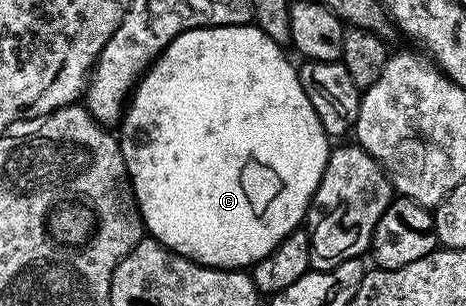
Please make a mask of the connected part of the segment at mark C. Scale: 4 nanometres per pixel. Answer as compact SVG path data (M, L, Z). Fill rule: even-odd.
M256 25L205 26L176 36L176 40L168 44L166 51L138 79L120 119L120 145L126 170L130 174L130 187L134 190L134 199L138 201L138 210L142 214L145 233L161 246L166 246L172 252L190 258L202 266L217 266L219 270L250 268L254 263L264 260L264 256L272 253L292 231L305 223L306 212L310 209L310 202L314 199L314 193L330 159L332 142L324 132L300 84L295 63L286 59L286 53L283 47L272 41Z

